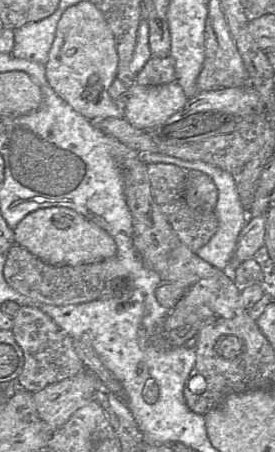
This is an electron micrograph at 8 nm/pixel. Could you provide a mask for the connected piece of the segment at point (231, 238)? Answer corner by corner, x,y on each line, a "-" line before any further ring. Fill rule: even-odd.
145,152
139,154
140,159
147,164
170,163
175,166
183,167
183,169
201,171
207,174
213,180
218,190
218,200
215,207
215,215
218,220
218,226
215,234
212,236
209,242
200,248
196,253
201,259
218,268
219,270
224,271
227,269
227,267
230,267
236,250
238,236
245,224
248,222
248,211
238,195
235,176
217,166
203,161
186,161
159,153

